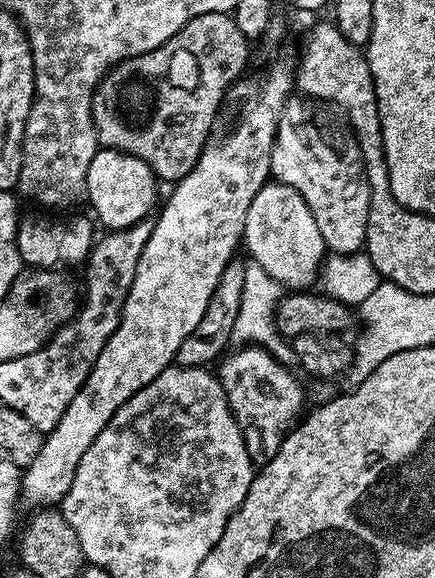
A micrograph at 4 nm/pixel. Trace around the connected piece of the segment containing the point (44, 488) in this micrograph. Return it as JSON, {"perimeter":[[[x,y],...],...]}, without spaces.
{"perimeter":[[[287,59],[275,62],[262,77],[259,85],[259,100],[243,115],[243,120],[235,127],[235,132],[220,147],[208,146],[197,166],[185,178],[178,180],[167,199],[167,204],[158,212],[159,220],[154,220],[149,241],[145,241],[145,249],[141,253],[141,261],[137,261],[137,273],[133,277],[133,285],[129,289],[129,297],[125,297],[125,305],[121,313],[121,321],[109,337],[105,349],[101,349],[101,357],[93,365],[85,385],[69,401],[69,409],[57,421],[53,430],[46,432],[41,453],[37,453],[33,465],[22,472],[23,499],[31,509],[51,509],[62,504],[65,493],[69,493],[69,485],[73,485],[73,477],[77,473],[77,465],[85,451],[109,425],[113,413],[136,395],[145,385],[149,385],[167,367],[175,363],[177,349],[181,349],[181,341],[197,329],[197,321],[205,317],[205,309],[209,309],[209,301],[213,297],[213,289],[217,289],[217,281],[221,281],[221,273],[236,258],[243,242],[245,233],[245,217],[249,217],[249,205],[253,205],[253,197],[261,193],[261,189],[272,178],[271,162],[275,138],[279,132],[279,118],[285,109],[288,99],[295,91],[295,65]]]}

